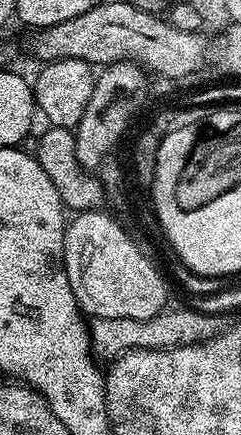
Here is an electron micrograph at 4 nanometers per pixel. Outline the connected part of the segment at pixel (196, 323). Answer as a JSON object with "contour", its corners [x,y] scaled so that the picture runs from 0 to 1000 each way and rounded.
{"contour":[[[793,703],[784,708],[763,706],[751,715],[697,710],[618,733],[560,733],[556,729],[382,733],[373,743],[382,805],[419,828],[432,823],[448,825],[444,830],[477,830],[527,807],[627,807],[635,802],[805,793],[888,777],[917,759],[913,738],[900,726],[830,717]]]}

